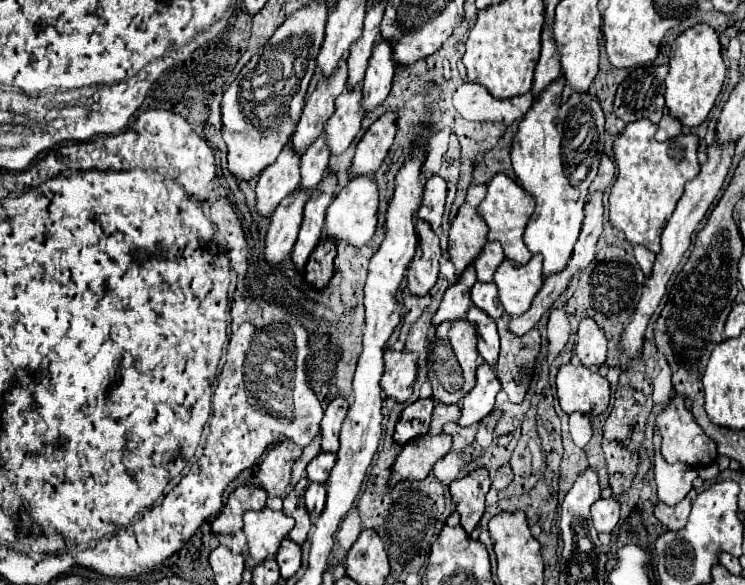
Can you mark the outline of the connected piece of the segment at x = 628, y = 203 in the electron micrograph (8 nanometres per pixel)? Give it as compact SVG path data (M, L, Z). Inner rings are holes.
M648 119L626 125L626 131L614 141L614 159L618 167L618 177L610 189L608 211L610 223L618 227L626 241L644 245L652 253L660 253L660 235L674 213L678 199L682 197L684 183L698 175L700 165L696 159L698 137L678 135L664 143L654 139L656 125Z

